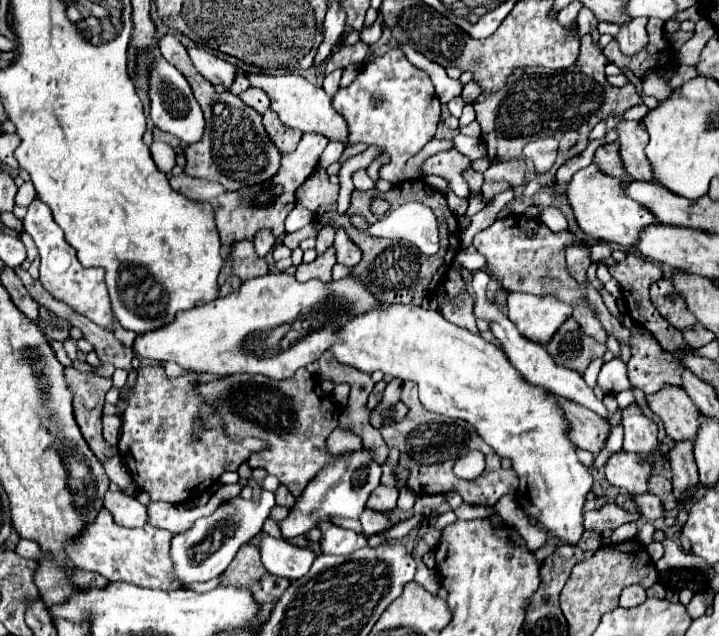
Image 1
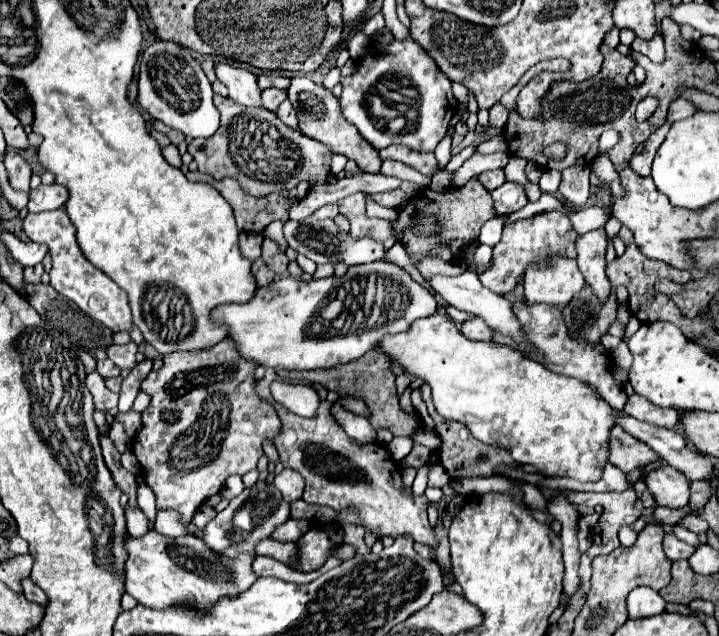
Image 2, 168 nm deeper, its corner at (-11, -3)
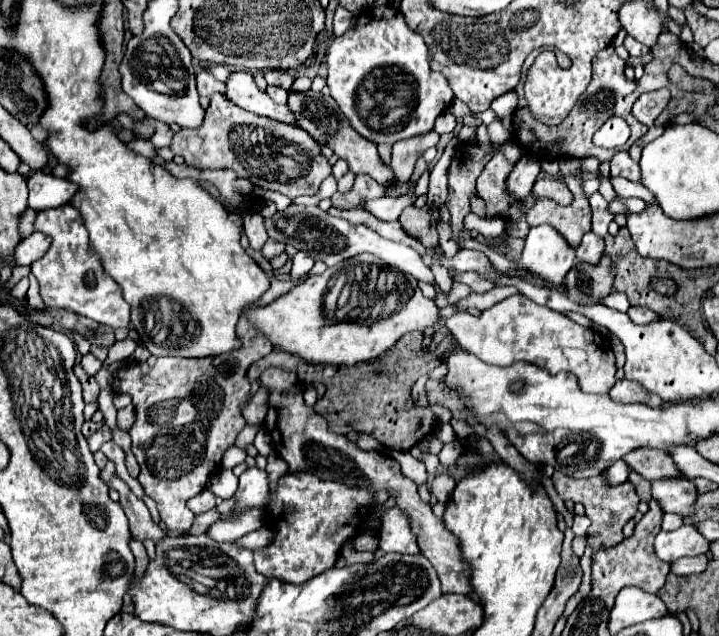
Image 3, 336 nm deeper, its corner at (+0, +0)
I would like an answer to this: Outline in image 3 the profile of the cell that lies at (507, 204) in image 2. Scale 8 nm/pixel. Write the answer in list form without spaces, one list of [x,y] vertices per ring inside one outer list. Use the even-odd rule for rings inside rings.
[[[535,155],[521,157],[507,179],[509,193],[515,195],[517,199],[525,199],[527,195],[531,195],[533,183],[539,173],[541,173],[541,157]]]

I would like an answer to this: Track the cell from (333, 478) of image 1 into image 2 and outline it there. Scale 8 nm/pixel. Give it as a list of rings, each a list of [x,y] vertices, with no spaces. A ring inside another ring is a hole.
[[[288,518],[284,524],[280,524],[272,532],[272,538],[280,540],[280,542],[296,542],[304,532],[308,532],[308,520],[304,520],[304,518],[300,518],[300,520]]]

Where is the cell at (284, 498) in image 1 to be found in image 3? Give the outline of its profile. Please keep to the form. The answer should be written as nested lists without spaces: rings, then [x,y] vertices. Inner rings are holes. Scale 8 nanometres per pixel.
[[[271,453],[267,457],[267,475],[269,475],[269,483],[271,483],[271,489],[277,487],[277,481],[281,475],[287,473],[287,463],[283,457],[277,457],[277,453]]]

